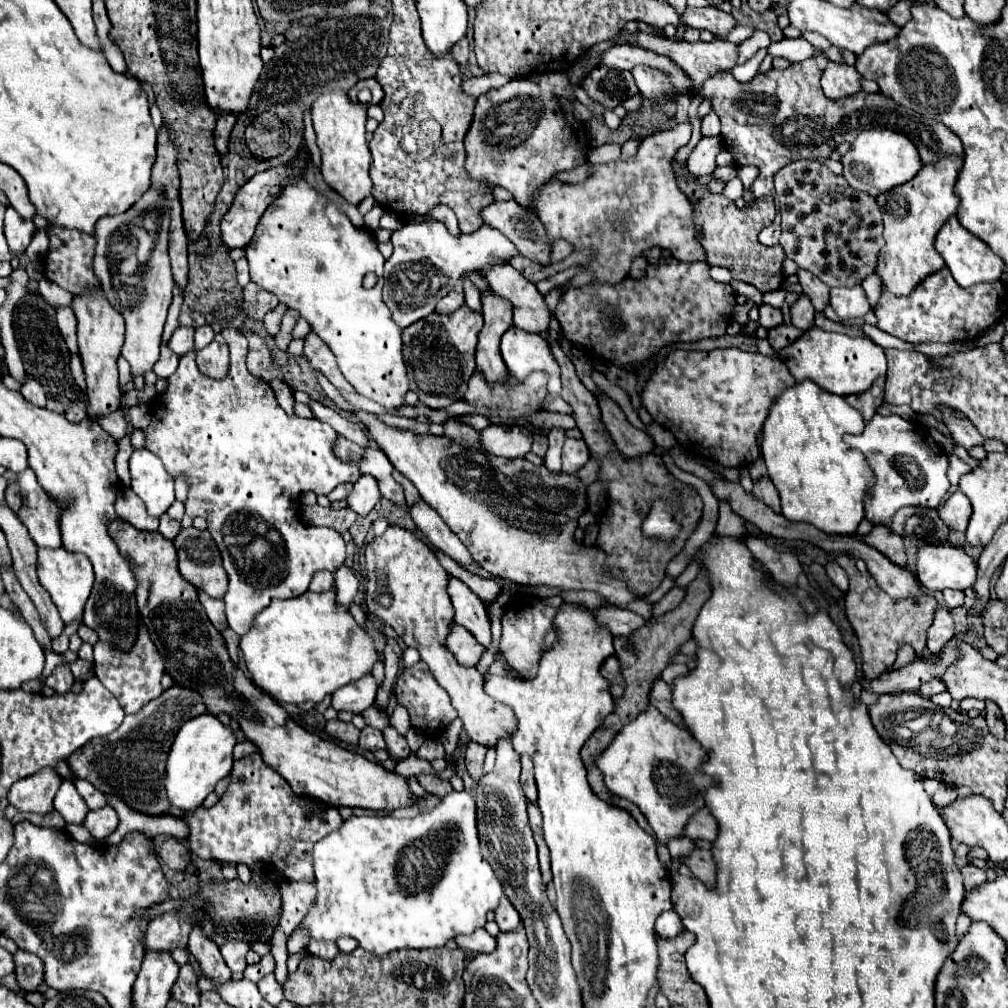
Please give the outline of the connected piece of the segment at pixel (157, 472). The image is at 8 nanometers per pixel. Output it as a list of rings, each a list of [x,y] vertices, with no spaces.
[[[147,448],[133,450],[129,468],[131,490],[145,502],[151,516],[161,516],[175,502],[175,482],[171,474],[153,452],[147,452]]]

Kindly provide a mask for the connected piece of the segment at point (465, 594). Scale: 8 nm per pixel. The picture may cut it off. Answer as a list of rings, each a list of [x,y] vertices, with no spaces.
[[[453,576],[449,578],[447,592],[449,592],[453,608],[455,608],[455,622],[459,622],[463,628],[467,628],[477,638],[477,642],[485,650],[489,650],[491,622],[489,622],[485,604],[461,580],[457,580]]]

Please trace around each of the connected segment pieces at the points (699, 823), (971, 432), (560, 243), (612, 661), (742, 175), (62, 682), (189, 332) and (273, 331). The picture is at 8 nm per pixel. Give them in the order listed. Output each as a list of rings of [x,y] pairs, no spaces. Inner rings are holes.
[[[701,808],[701,810],[697,810],[693,816],[691,816],[691,820],[685,824],[685,828],[683,828],[683,836],[687,836],[687,838],[703,838],[703,840],[715,840],[715,832],[717,832],[717,828],[715,828],[715,818],[711,816],[711,812],[707,810],[707,808]]]
[[[943,412],[943,420],[945,420],[945,426],[951,430],[957,446],[963,446],[965,450],[971,450],[973,446],[985,444],[985,438],[979,434],[979,430],[967,418],[959,420],[959,418],[953,416],[953,412]]]
[[[557,240],[555,244],[553,244],[553,252],[551,252],[551,262],[553,260],[563,260],[563,258],[567,258],[569,254],[573,252],[573,248],[571,248],[571,244],[569,242],[565,242],[565,240]]]
[[[609,656],[609,658],[601,664],[601,676],[609,682],[613,698],[619,696],[619,692],[623,692],[623,678],[621,678],[621,674],[619,674],[619,662],[617,662],[615,656]]]
[[[753,165],[737,166],[736,169],[737,177],[741,180],[744,186],[743,198],[745,198],[745,202],[747,202],[747,204],[753,204],[753,198],[751,198],[750,188],[754,180],[758,177],[759,170]]]
[[[69,664],[57,666],[53,670],[53,674],[45,680],[45,684],[51,686],[55,690],[55,694],[67,694],[67,692],[71,692],[71,688],[75,684],[75,678],[73,678],[73,674],[69,670]]]
[[[177,328],[167,346],[177,356],[185,356],[187,352],[191,352],[191,348],[195,348],[195,344],[193,344],[193,328]]]
[[[280,302],[273,310],[265,315],[263,320],[264,326],[271,336],[275,336],[279,332],[282,317],[287,309],[287,306]]]

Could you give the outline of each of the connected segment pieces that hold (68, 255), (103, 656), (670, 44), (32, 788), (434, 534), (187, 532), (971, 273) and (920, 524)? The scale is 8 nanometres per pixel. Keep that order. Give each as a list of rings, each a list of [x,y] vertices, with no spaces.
[[[51,226],[49,229],[50,246],[47,256],[45,256],[45,278],[51,282],[59,284],[61,288],[69,290],[71,294],[83,292],[87,284],[99,284],[95,274],[93,274],[93,250],[95,250],[95,238],[91,234],[83,234],[79,230],[70,230]]]
[[[141,624],[135,646],[127,654],[119,654],[107,642],[97,642],[93,670],[95,670],[95,676],[103,682],[103,686],[109,688],[109,692],[113,692],[113,696],[119,700],[125,714],[135,714],[141,706],[145,706],[153,698],[159,698],[163,692],[163,688],[161,688],[163,660],[157,652],[155,644],[151,642],[151,638],[147,636],[147,630],[143,628],[143,624]]]
[[[619,30],[609,42],[613,46],[637,46],[637,48],[645,48],[645,50],[651,50],[655,54],[667,56],[671,62],[675,62],[679,68],[683,68],[683,72],[687,72],[687,76],[691,78],[691,82],[693,82],[693,102],[689,106],[689,118],[691,118],[691,126],[693,126],[693,136],[691,136],[689,144],[683,146],[683,148],[679,148],[679,152],[675,154],[677,162],[687,160],[689,154],[693,152],[693,148],[697,146],[697,142],[701,140],[701,118],[697,114],[699,104],[703,102],[701,100],[701,86],[703,86],[703,82],[707,78],[715,76],[721,70],[731,70],[737,64],[739,46],[733,44],[733,42],[727,42],[727,40],[719,40],[719,38],[715,38],[713,42],[685,42],[685,40],[679,42],[679,40],[669,40],[669,38],[657,36],[657,34],[647,34],[647,32],[641,32],[641,30],[635,30],[635,32],[623,32],[623,30]]]
[[[45,768],[43,772],[29,776],[27,780],[15,782],[9,790],[9,806],[17,808],[19,812],[35,812],[35,814],[49,814],[53,810],[53,796],[61,784],[61,776]]]
[[[423,500],[417,502],[413,508],[411,508],[411,516],[413,520],[417,522],[417,526],[429,536],[429,540],[433,542],[433,546],[437,546],[441,552],[445,552],[447,556],[451,556],[457,564],[469,568],[469,566],[475,566],[475,568],[481,568],[471,552],[465,548],[465,544],[459,540],[459,536],[455,536],[455,532],[451,532],[447,528],[447,524],[439,518],[439,514],[427,506]]]
[[[193,526],[181,528],[173,544],[177,548],[181,576],[211,598],[223,598],[227,592],[227,574],[211,534]]]
[[[951,216],[947,220],[947,224],[939,230],[937,238],[935,238],[935,248],[937,252],[943,256],[947,268],[951,270],[955,282],[961,286],[961,288],[971,288],[975,284],[981,284],[981,282],[995,282],[1001,278],[1003,274],[1003,268],[1005,268],[1005,262],[1001,256],[997,256],[983,240],[979,240],[977,236],[973,236],[969,230],[965,230],[955,216]]]
[[[901,508],[889,528],[899,536],[923,544],[947,544],[949,528],[931,508]]]

